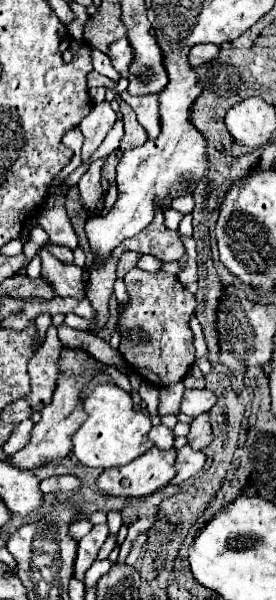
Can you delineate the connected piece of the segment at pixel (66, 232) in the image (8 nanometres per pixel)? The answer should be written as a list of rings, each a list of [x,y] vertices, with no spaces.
[[[62,182],[56,188],[56,204],[50,210],[42,210],[38,214],[38,224],[46,230],[46,234],[50,236],[50,240],[54,244],[60,246],[68,246],[68,248],[76,248],[78,246],[78,236],[66,216],[66,208],[64,208],[64,196],[60,196],[60,188]]]

